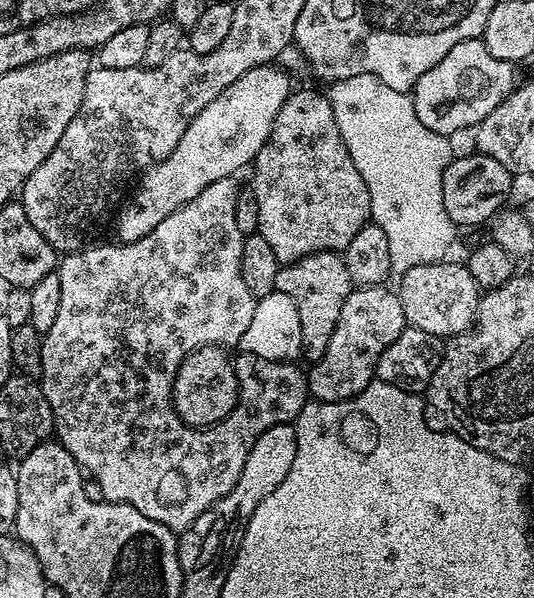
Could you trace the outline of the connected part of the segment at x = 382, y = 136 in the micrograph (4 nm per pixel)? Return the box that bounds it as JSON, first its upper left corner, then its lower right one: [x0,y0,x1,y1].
[329,74,456,274]

